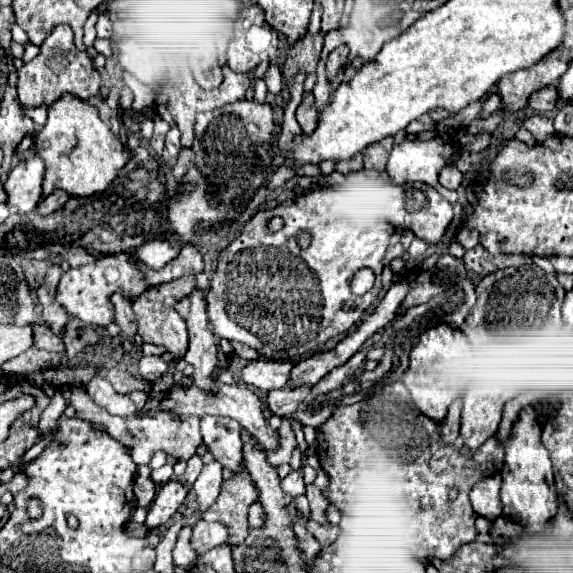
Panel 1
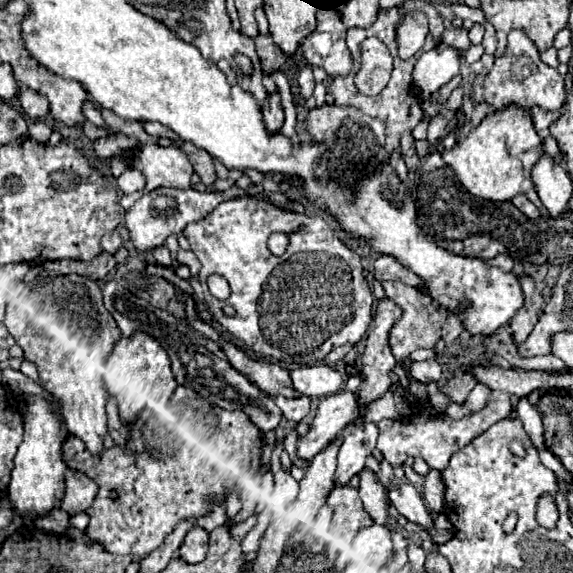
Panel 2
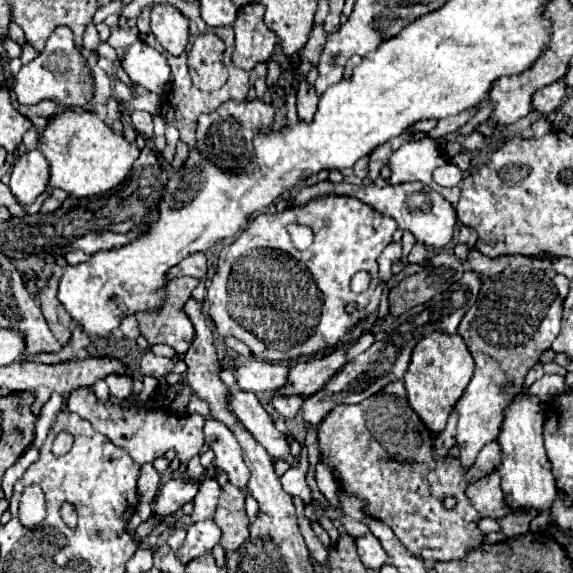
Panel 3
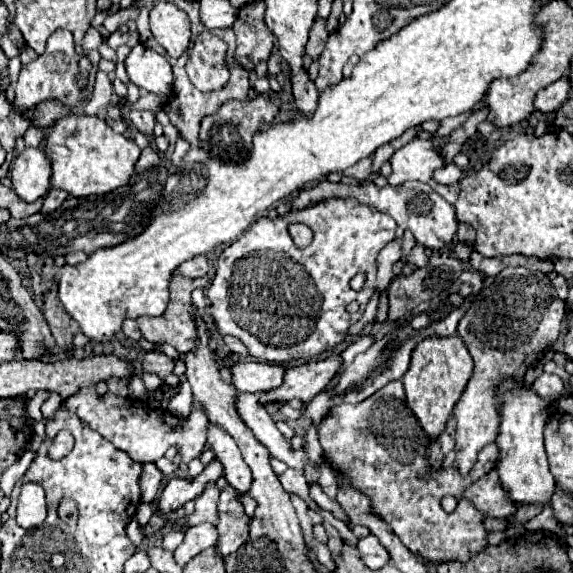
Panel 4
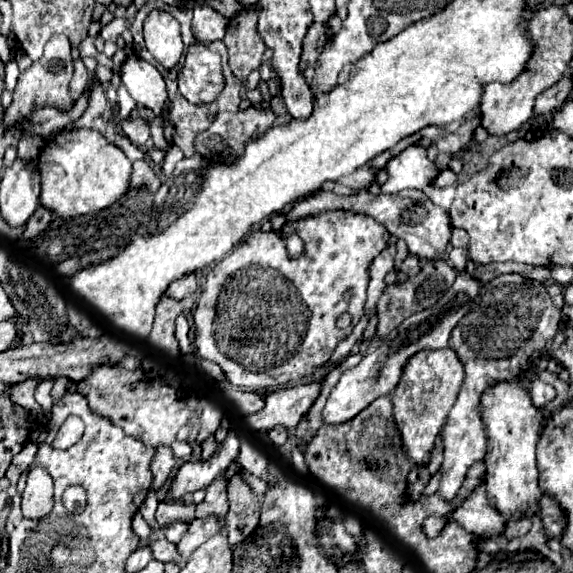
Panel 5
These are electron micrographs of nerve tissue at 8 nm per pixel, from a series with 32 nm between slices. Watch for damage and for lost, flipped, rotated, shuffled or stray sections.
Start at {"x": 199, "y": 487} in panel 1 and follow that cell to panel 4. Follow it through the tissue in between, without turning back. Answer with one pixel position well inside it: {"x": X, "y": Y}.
{"x": 206, "y": 508}

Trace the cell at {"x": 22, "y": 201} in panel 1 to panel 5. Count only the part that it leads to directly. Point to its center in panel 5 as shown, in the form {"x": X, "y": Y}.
{"x": 20, "y": 189}

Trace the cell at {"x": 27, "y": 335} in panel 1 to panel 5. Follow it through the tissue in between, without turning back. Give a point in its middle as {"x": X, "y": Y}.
{"x": 4, "y": 337}

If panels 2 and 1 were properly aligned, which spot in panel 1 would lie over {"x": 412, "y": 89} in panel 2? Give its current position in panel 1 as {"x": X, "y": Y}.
{"x": 167, "y": 84}

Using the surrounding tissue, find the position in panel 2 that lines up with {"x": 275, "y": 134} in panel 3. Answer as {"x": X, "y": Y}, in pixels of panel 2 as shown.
{"x": 304, "y": 139}

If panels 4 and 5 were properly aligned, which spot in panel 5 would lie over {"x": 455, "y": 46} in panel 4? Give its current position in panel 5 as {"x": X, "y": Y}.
{"x": 452, "y": 50}

